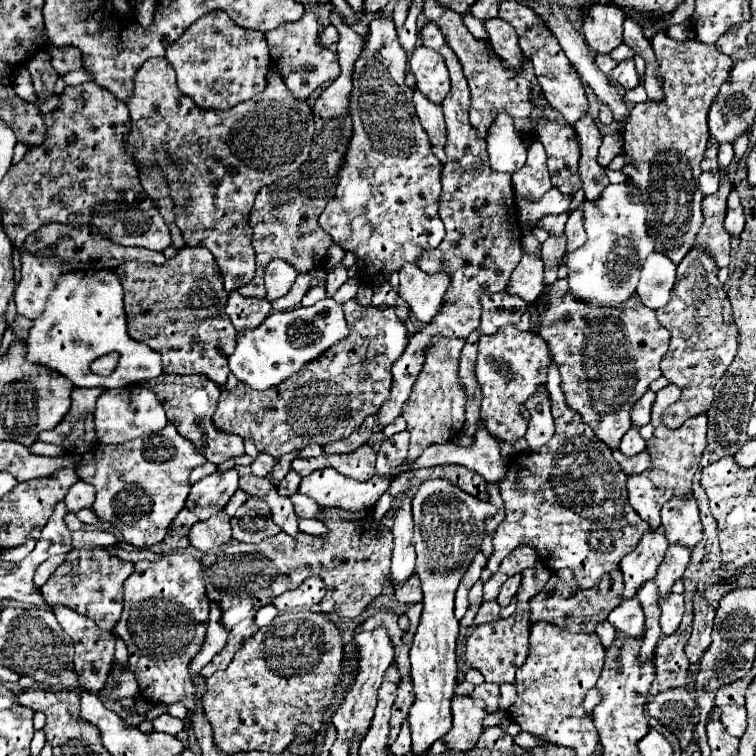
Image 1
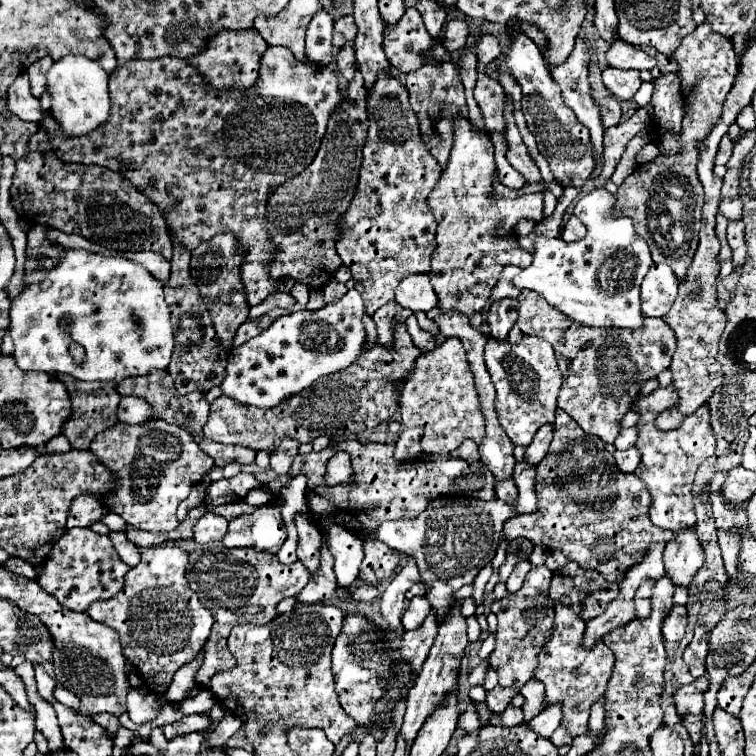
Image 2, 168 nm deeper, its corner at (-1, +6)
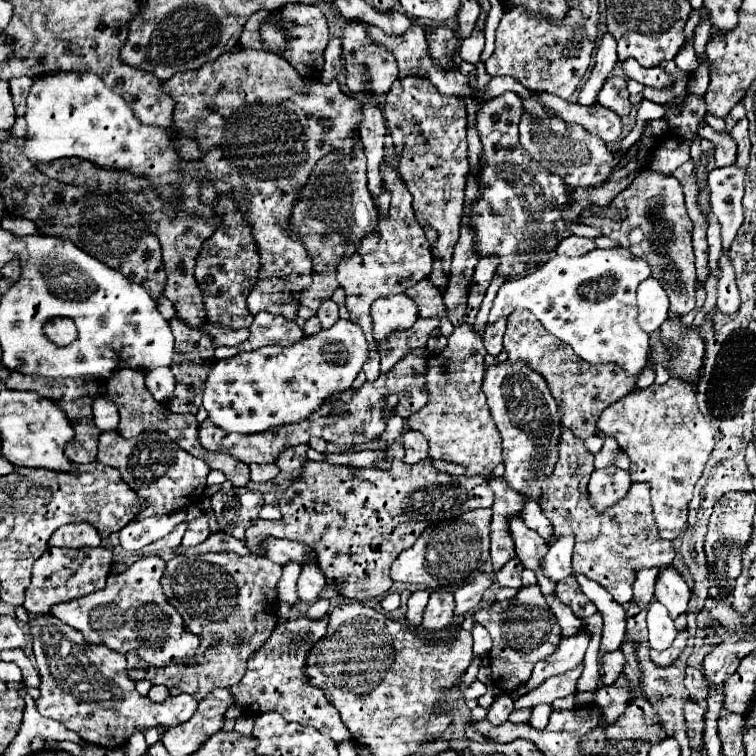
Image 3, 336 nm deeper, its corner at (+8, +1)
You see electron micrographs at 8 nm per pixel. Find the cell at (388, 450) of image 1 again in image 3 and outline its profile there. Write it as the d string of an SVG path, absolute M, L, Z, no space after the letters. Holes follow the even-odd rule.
M407 430L403 434L403 446L405 446L405 462L407 464L423 462L425 458L429 458L429 454L427 454L427 440L419 432Z

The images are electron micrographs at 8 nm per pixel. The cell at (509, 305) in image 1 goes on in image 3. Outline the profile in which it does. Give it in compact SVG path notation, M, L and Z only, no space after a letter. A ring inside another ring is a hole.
M503 318L499 322L495 322L493 326L485 328L483 342L485 342L485 348L491 356L499 356L503 352L503 332L505 332L505 320Z

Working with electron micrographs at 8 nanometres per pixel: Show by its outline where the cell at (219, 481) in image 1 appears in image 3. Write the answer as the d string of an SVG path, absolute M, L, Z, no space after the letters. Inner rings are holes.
M233 488L231 492L217 492L211 496L211 508L215 512L215 518L219 522L219 528L223 532L229 532L231 536L243 540L245 538L245 530L251 528L257 520L259 520L259 510L263 508L263 494L255 492L251 488Z

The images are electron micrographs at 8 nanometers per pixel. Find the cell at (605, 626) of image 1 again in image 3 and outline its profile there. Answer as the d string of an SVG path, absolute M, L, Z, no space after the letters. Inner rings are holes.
M579 632L577 636L563 638L557 652L539 660L533 668L531 678L523 686L519 686L515 692L509 692L509 698L515 702L515 698L521 698L523 694L535 690L547 678L551 678L555 674L565 674L567 670L573 670L583 660L589 640L591 640L589 632Z

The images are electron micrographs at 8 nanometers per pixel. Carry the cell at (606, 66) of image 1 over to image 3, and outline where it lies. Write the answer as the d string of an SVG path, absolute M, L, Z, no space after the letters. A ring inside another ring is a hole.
M631 58L623 62L623 70L625 70L625 74L629 78L641 82L643 86L651 86L651 88L657 88L657 90L671 88L673 82L675 82L671 78L671 74L667 74L663 68L659 68L659 66L657 68L643 68L635 60L631 60Z

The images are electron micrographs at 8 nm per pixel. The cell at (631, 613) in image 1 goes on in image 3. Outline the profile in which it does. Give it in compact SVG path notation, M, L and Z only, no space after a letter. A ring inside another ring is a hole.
M643 568L635 572L635 584L633 584L633 600L639 606L647 606L653 600L653 590L655 590L655 582L659 576L661 568Z

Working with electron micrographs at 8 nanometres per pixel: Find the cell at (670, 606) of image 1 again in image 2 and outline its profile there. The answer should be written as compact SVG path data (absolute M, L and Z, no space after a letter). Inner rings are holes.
M674 605L662 625L664 639L666 641L680 641L684 637L684 631L686 631L686 607Z

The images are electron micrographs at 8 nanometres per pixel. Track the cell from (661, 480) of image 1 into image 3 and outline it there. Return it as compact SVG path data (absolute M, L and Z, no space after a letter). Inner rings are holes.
M671 376L665 384L651 384L649 388L633 388L627 396L619 402L607 406L599 416L597 430L601 436L611 436L619 442L619 448L627 452L631 458L631 480L633 482L647 482L651 486L651 506L659 526L659 536L663 540L675 540L687 524L687 506L693 498L693 486L699 480L705 462L713 450L713 428L701 416L697 408L695 388L681 378Z

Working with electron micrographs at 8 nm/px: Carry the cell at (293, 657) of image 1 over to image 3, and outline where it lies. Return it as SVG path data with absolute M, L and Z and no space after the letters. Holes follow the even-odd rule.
M327 616L321 620L287 620L279 624L271 638L265 642L263 650L257 650L247 660L247 672L243 680L231 686L231 694L237 704L243 706L247 714L259 716L263 712L279 712L289 722L301 722L305 726L317 728L321 734L331 736L337 744L347 740L351 734L347 732L345 724L339 718L339 712L327 702L321 688L309 686L303 678L303 664L311 650L311 646L325 634Z

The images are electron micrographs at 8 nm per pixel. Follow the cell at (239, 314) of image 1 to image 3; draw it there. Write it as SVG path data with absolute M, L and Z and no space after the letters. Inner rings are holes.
M257 314L253 324L249 326L249 338L233 348L217 348L215 356L217 358L229 358L237 352L247 352L247 350L257 350L269 344L277 344L277 346L291 346L291 342L299 342L299 338L303 338L303 330L287 318L275 316L275 314Z

